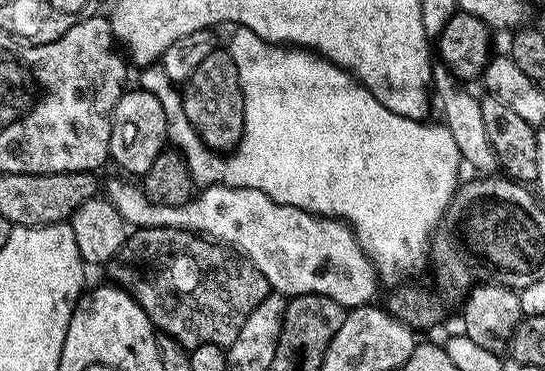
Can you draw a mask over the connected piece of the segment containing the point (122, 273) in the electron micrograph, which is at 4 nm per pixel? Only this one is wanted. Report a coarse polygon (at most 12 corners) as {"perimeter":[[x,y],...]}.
{"perimeter":[[168,227],[106,264],[156,332],[237,341],[271,286],[248,259]]}

